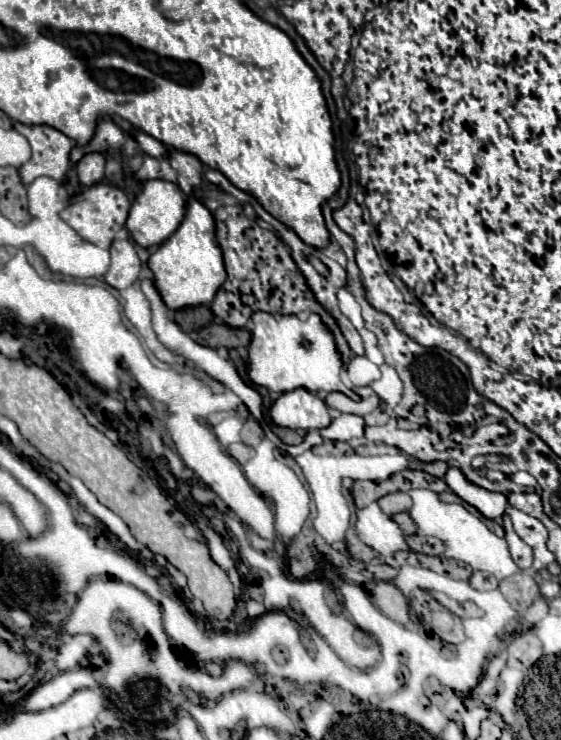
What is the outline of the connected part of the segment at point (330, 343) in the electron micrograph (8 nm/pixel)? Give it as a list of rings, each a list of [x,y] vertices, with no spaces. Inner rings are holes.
[[[252,314],[252,342],[248,352],[248,376],[254,384],[268,388],[270,392],[290,392],[296,388],[306,388],[310,392],[344,392],[346,396],[358,400],[360,396],[346,388],[338,380],[338,370],[342,364],[342,354],[338,352],[332,330],[322,322],[318,314],[310,314],[306,320],[300,320],[296,314]],[[300,340],[308,340],[310,348],[306,350]]]

